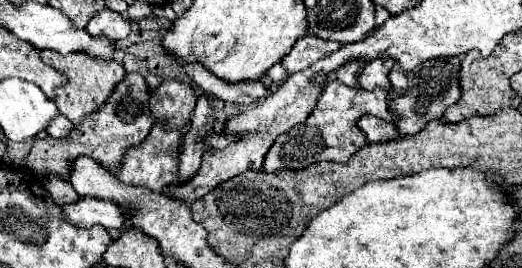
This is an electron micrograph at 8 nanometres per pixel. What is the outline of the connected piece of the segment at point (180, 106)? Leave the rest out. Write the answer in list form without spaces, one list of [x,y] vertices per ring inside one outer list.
[[[164,80],[150,98],[150,110],[160,122],[168,120],[170,126],[182,128],[196,106],[196,92],[190,84],[180,80]]]

